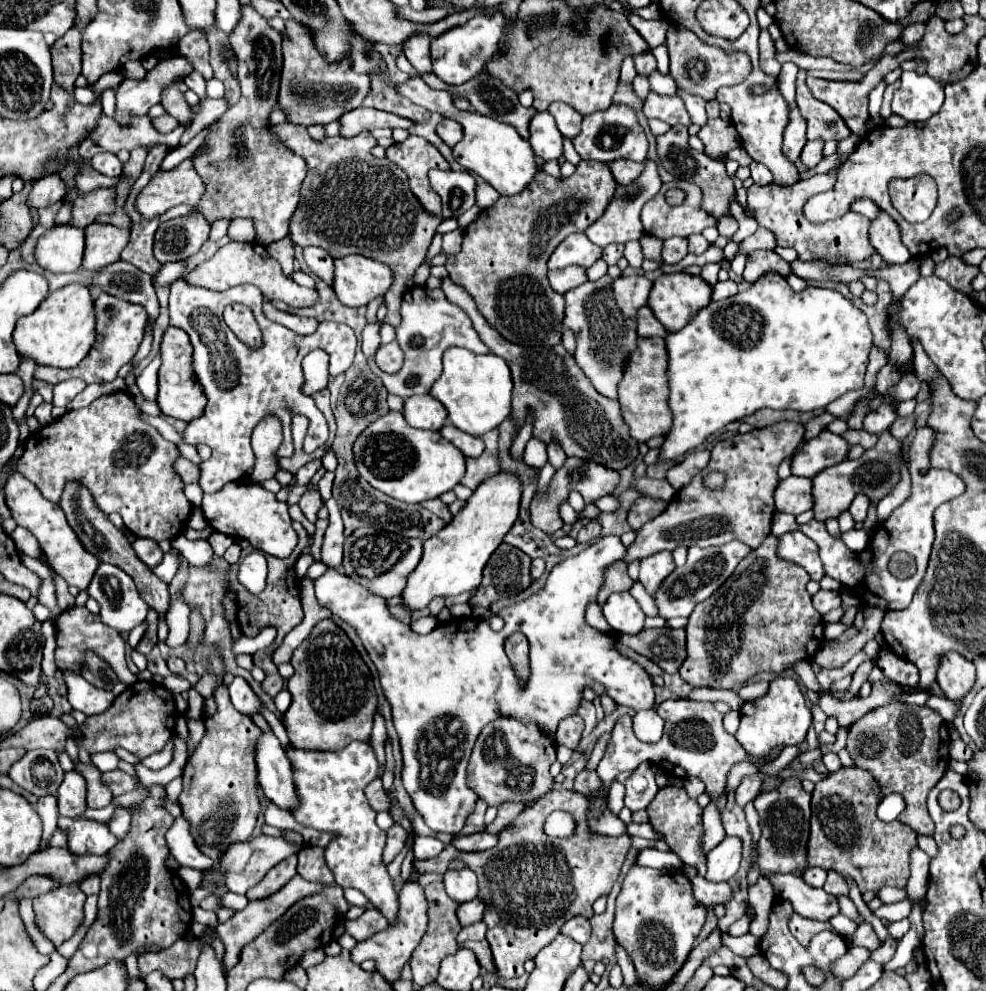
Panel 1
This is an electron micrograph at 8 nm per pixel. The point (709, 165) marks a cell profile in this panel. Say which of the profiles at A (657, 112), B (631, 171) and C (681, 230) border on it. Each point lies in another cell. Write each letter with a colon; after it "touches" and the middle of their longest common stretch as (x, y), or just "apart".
A: touches (679, 123)
B: apart
C: touches (702, 196)

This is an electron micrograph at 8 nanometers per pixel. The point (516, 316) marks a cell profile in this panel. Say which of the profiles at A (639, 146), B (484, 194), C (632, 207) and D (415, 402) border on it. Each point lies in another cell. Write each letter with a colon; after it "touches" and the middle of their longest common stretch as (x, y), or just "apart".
A: touches (595, 159)
B: touches (492, 203)
C: touches (603, 210)
D: apart

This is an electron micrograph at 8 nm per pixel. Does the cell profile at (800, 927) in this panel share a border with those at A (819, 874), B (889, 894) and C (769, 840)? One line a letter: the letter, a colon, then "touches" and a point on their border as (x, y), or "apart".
A: apart
B: apart
C: apart

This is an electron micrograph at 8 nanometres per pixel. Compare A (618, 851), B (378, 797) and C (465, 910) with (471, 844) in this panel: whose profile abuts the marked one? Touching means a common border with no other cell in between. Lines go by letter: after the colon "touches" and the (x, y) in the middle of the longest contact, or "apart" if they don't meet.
A: touches (474, 851)
B: apart
C: apart

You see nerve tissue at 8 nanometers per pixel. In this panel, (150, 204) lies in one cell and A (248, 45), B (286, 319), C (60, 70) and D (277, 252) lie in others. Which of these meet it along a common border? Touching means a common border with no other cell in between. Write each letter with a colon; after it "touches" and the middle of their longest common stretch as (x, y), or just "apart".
A: touches (176, 205)
B: apart
C: apart
D: apart

